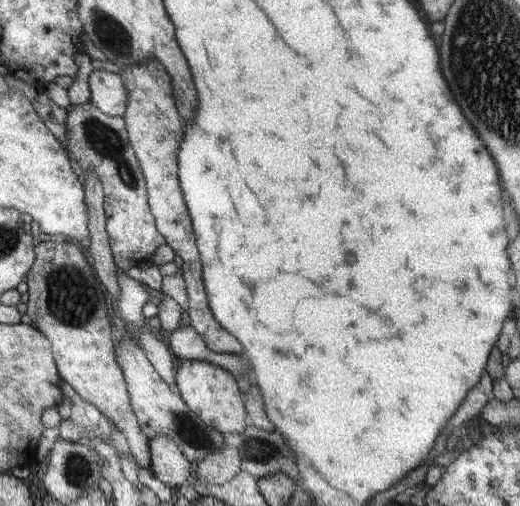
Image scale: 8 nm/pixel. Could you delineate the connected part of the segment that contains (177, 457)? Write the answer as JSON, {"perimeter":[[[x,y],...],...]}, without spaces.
{"perimeter":[[[164,435],[153,436],[148,441],[150,453],[149,471],[152,476],[170,486],[188,482],[193,476],[193,464],[186,460],[180,449]]]}

